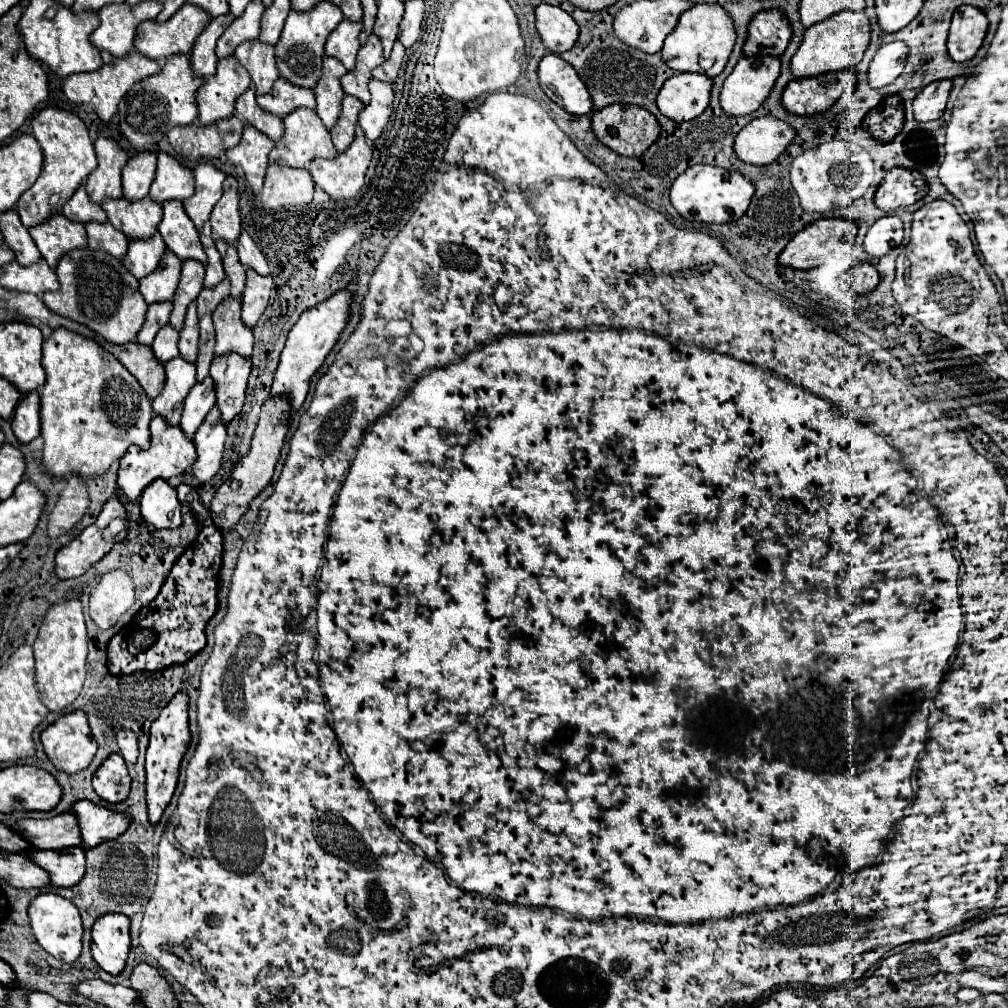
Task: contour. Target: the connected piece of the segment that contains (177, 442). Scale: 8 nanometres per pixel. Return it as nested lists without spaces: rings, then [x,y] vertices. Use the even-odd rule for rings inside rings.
[[[160,416],[152,418],[150,424],[150,448],[148,450],[140,450],[140,448],[130,448],[130,452],[126,452],[126,456],[120,460],[120,468],[118,468],[118,492],[128,500],[128,502],[138,502],[138,498],[142,496],[142,490],[154,482],[156,478],[162,476],[162,480],[168,480],[172,476],[180,476],[184,474],[196,460],[196,448],[192,444],[192,440],[186,440],[182,436],[182,430],[176,428],[168,428],[170,424],[166,424]]]

